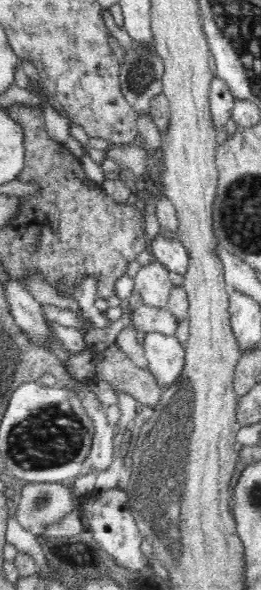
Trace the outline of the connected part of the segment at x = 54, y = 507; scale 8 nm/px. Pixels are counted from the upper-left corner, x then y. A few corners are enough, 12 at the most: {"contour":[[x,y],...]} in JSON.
{"contour":[[72,481],[28,482],[16,520],[42,534],[79,508]]}

